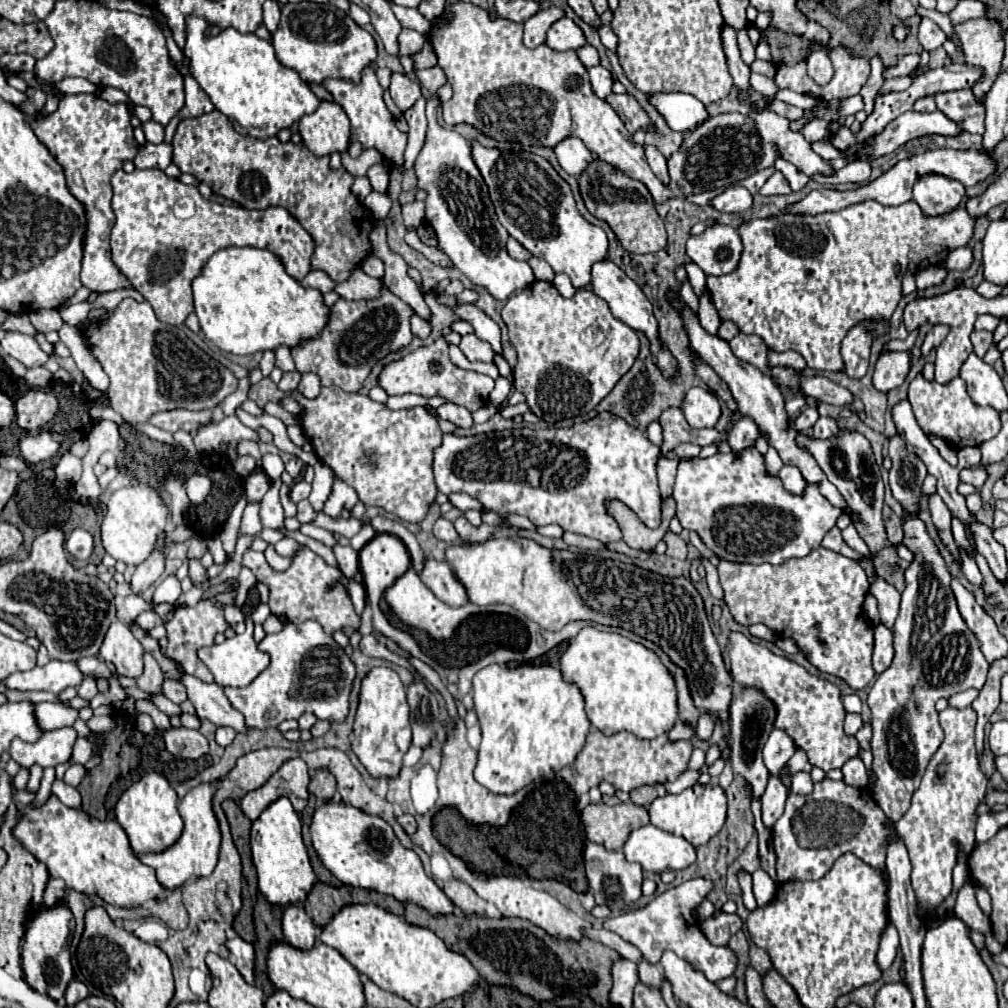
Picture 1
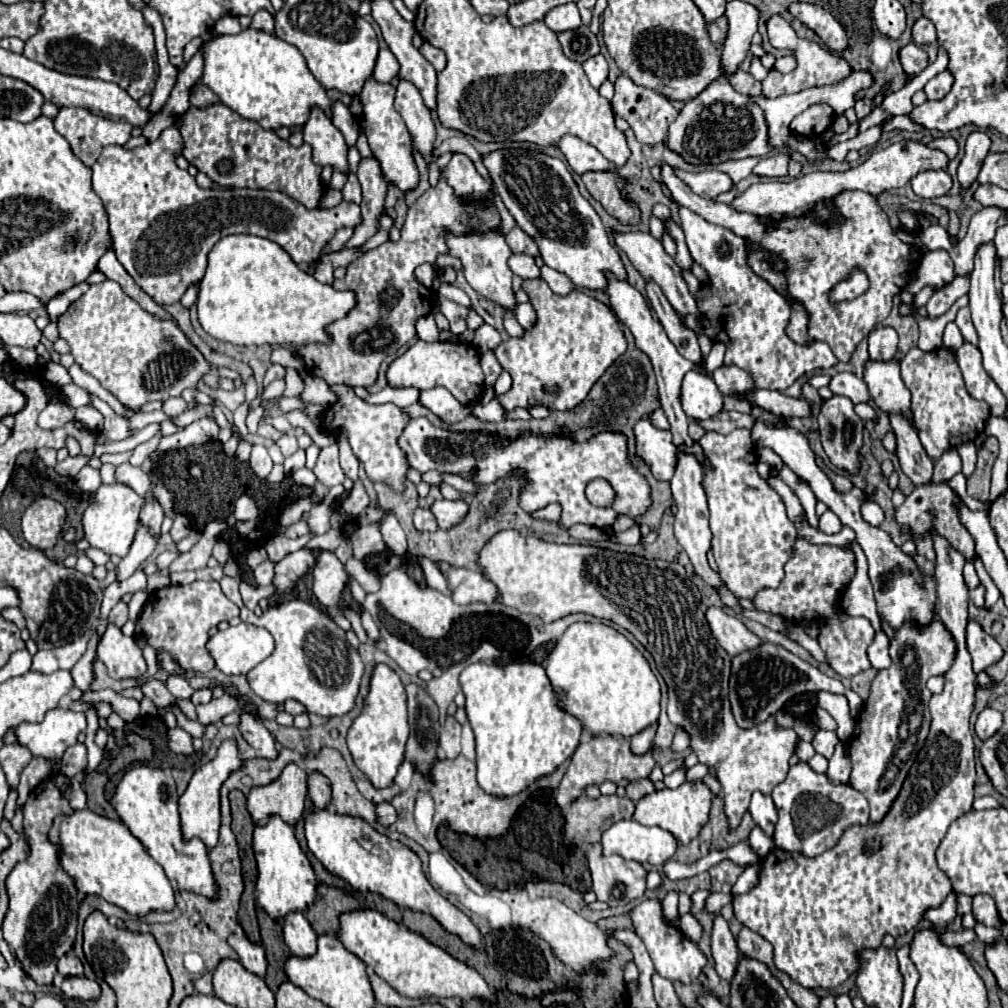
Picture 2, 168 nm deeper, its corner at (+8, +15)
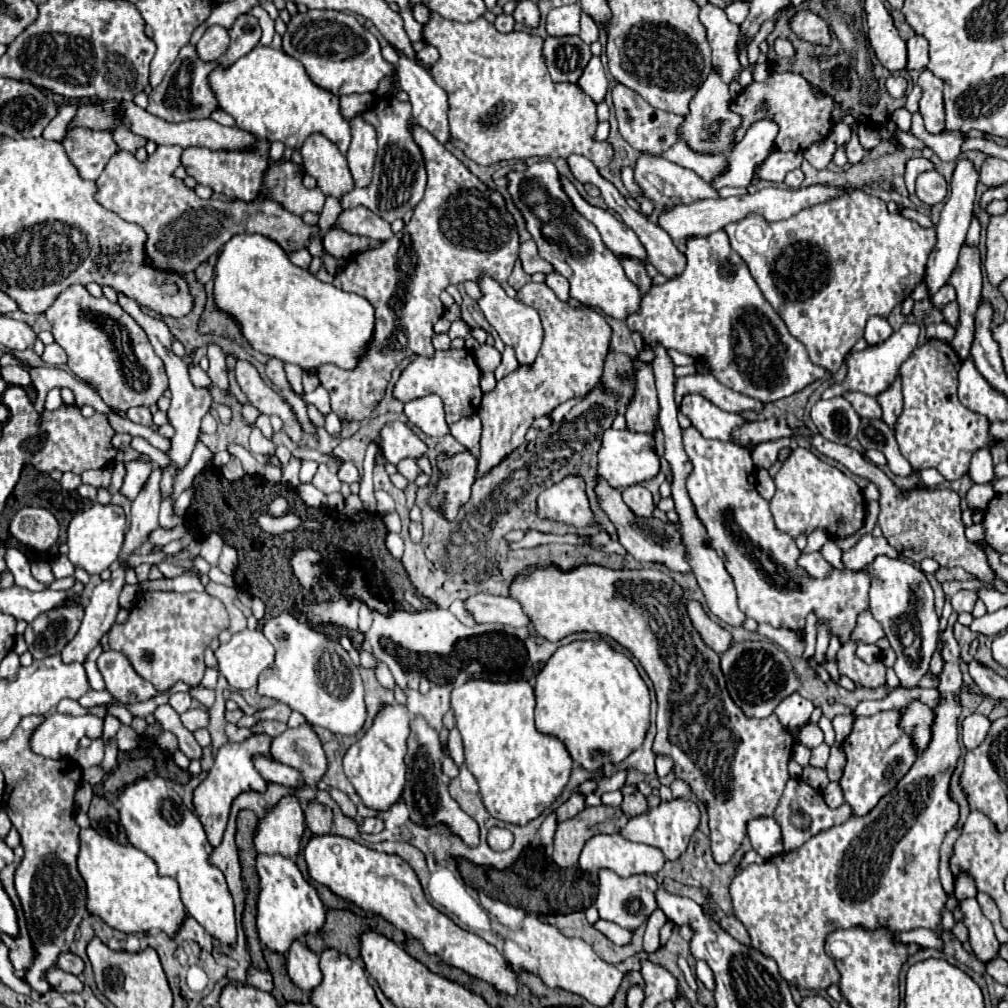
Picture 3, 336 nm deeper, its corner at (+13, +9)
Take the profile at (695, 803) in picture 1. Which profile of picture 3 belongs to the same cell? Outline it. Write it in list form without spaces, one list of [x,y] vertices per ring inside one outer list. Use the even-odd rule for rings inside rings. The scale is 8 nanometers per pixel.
[[[679,798],[679,800],[661,802],[657,808],[651,808],[641,816],[631,818],[627,822],[627,826],[621,830],[621,836],[631,840],[631,842],[641,842],[641,844],[647,844],[647,846],[655,846],[663,852],[663,856],[667,860],[677,860],[685,852],[685,848],[689,844],[689,838],[693,836],[697,826],[699,826],[697,804],[691,802],[691,800],[681,800]]]

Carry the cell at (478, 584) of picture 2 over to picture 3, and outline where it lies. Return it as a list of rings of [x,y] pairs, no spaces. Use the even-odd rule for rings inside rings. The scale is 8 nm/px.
[[[477,594],[465,602],[465,608],[473,612],[477,622],[499,622],[499,624],[509,624],[513,628],[531,624],[529,616],[523,612],[521,604],[513,598]]]

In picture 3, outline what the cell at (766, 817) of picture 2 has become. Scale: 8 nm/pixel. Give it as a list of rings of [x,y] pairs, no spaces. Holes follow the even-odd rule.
[[[757,818],[749,822],[747,830],[749,830],[749,840],[753,850],[761,854],[765,860],[783,852],[781,830],[773,818]]]

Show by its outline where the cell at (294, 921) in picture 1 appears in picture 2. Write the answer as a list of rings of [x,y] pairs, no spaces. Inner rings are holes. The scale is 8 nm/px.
[[[290,912],[282,918],[284,942],[294,956],[312,956],[316,952],[316,932],[302,912]]]

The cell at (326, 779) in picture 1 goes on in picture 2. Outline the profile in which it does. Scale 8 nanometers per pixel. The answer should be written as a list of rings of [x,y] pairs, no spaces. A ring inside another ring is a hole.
[[[320,772],[308,774],[308,794],[318,808],[326,808],[330,804],[330,780]]]

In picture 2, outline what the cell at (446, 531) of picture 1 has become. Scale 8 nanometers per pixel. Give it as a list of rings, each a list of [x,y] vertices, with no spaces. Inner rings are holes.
[[[418,508],[414,512],[414,526],[418,530],[438,530],[438,522],[430,508]]]

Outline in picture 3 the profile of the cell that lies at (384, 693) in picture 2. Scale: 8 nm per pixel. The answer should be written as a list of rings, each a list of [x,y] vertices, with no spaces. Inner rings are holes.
[[[401,704],[385,706],[373,726],[365,732],[365,736],[355,742],[345,758],[343,758],[343,770],[349,782],[353,784],[355,792],[359,794],[361,802],[367,808],[373,810],[389,810],[393,804],[401,800],[403,788],[405,788],[405,752],[407,752],[407,736],[409,736],[409,710]]]

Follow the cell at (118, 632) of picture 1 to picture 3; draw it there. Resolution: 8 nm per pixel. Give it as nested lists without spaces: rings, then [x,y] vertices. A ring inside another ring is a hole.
[[[107,650],[97,660],[99,672],[103,674],[107,690],[121,702],[121,704],[135,704],[145,702],[157,694],[151,682],[145,682],[131,666],[125,654],[117,654]]]

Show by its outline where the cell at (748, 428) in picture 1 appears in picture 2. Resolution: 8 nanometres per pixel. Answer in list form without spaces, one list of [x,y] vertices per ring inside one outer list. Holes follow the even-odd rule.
[[[736,428],[730,434],[708,432],[700,444],[712,466],[712,470],[704,470],[702,484],[710,508],[712,550],[722,580],[734,596],[742,598],[754,596],[758,588],[776,588],[798,532],[786,516],[782,498],[756,472],[750,430]]]

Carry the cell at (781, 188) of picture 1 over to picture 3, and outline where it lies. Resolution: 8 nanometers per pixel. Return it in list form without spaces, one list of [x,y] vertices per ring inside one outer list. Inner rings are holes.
[[[773,152],[761,166],[759,178],[771,182],[783,182],[787,172],[801,168],[803,154],[801,152]]]

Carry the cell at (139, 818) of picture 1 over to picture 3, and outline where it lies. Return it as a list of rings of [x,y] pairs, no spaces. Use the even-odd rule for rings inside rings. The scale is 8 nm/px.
[[[143,778],[133,782],[121,794],[121,824],[129,842],[143,850],[159,868],[161,876],[177,880],[181,900],[191,918],[195,918],[215,940],[235,946],[235,906],[223,872],[209,862],[213,846],[209,844],[199,818],[183,804],[173,786],[163,778]]]

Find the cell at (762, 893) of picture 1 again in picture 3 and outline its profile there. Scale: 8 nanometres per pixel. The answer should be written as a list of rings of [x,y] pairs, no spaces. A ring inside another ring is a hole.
[[[697,962],[695,972],[697,972],[697,978],[705,984],[705,988],[709,988],[709,990],[713,990],[713,988],[715,988],[715,982],[713,982],[713,972],[709,970],[709,966],[705,966],[705,962]]]

